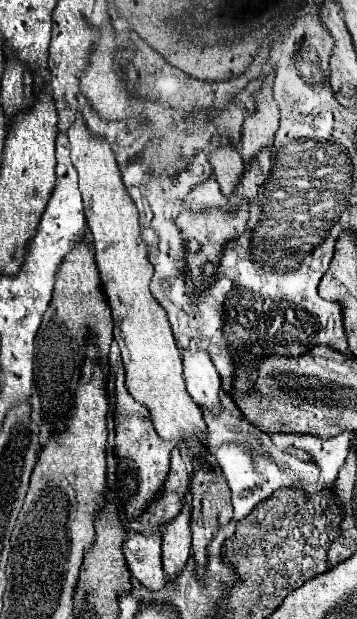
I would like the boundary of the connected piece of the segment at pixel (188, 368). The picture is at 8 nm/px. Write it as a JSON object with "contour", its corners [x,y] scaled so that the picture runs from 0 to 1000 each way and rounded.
{"contour":[[[507,562],[513,578],[513,611],[524,620],[529,640],[546,653],[585,659],[597,669],[613,669],[613,630],[619,630],[619,607],[602,598],[585,572],[563,562]]]}

